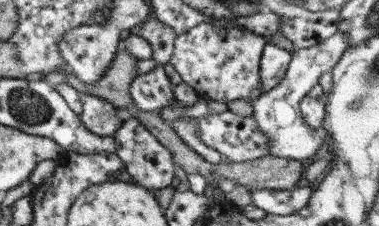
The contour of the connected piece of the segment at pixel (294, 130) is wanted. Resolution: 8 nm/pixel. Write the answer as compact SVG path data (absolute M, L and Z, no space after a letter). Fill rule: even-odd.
M335 33L331 35L325 43L319 43L309 49L295 49L291 53L289 67L283 75L283 79L273 87L263 91L255 101L251 101L253 107L253 119L255 119L255 129L265 135L267 139L267 157L279 157L279 159L291 159L291 161L301 161L301 159L315 159L315 151L321 149L323 139L327 135L325 129L313 129L305 125L303 115L299 111L299 101L317 85L317 77L323 71L331 71L341 55L347 49L345 35Z

